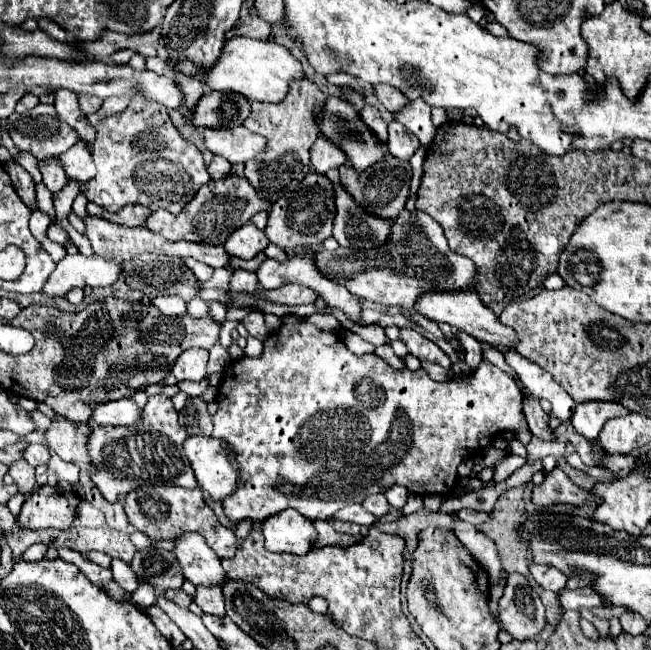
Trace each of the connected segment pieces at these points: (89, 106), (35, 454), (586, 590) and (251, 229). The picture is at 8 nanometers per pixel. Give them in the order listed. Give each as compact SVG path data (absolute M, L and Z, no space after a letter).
M78 97L78 105L82 109L84 115L92 115L98 111L98 107L102 105L102 101L98 97Z
M28 445L24 449L24 461L30 463L32 467L44 465L44 463L48 463L48 459L50 459L50 451L46 445Z
M564 587L562 591L558 591L558 599L566 611L570 611L570 609L592 609L592 607L604 605L600 595L594 593L590 587L582 587L582 589L566 589Z
M246 223L244 227L236 229L224 243L224 249L230 257L238 257L238 259L252 259L254 255L258 255L260 251L266 249L268 245L268 237L264 235L264 231L256 229L252 223Z

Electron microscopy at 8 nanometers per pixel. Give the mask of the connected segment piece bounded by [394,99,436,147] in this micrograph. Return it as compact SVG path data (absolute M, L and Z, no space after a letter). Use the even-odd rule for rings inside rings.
M422 99L410 101L394 119L406 125L420 139L422 147L428 147L432 143L436 127L430 121L430 105L426 105Z

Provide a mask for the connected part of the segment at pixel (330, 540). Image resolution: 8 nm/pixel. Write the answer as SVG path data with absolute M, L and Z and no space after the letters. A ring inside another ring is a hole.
M316 521L314 527L318 531L318 541L316 541L314 548L326 547L326 545L342 545L342 547L348 547L352 543L358 543L358 537L356 535L336 533L332 529L332 523L330 521Z

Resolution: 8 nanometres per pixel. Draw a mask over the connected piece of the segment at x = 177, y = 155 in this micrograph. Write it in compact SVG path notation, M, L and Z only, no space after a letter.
M138 97L122 113L112 115L96 125L94 163L96 177L86 183L75 183L74 191L83 193L88 197L88 201L94 201L106 211L118 211L128 203L140 203L152 211L162 207L170 213L178 213L198 193L198 189L210 181L202 153L194 143L182 137L182 133L170 121L166 109L156 103L146 103Z

